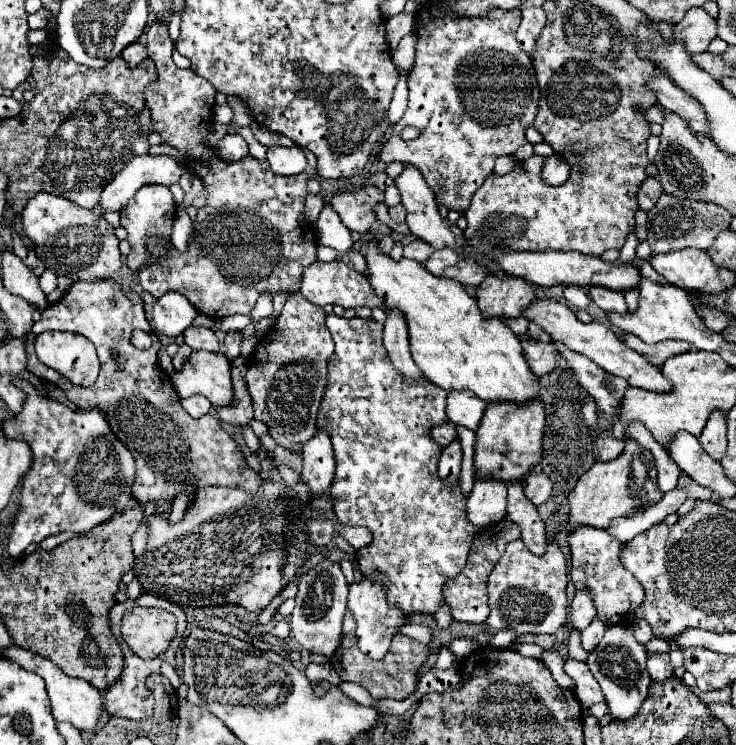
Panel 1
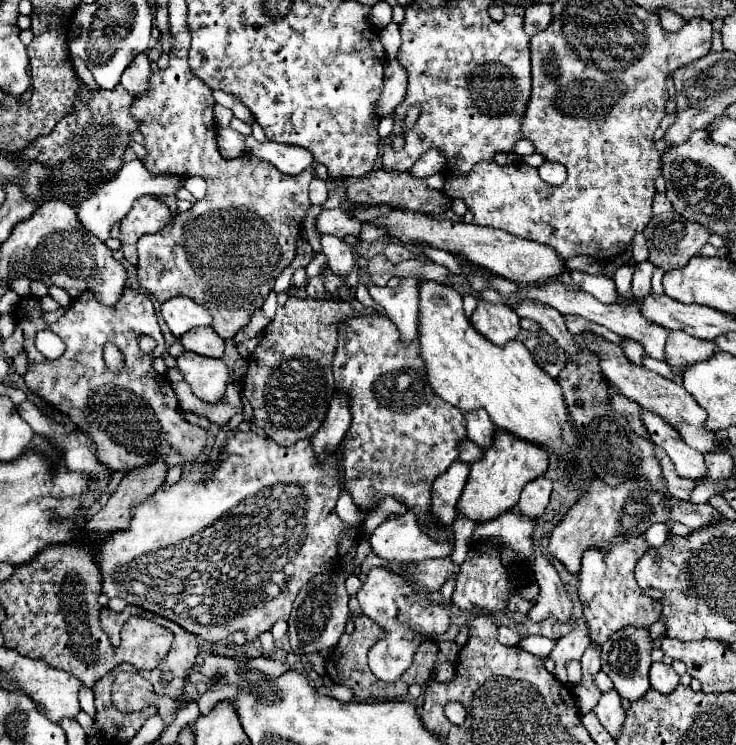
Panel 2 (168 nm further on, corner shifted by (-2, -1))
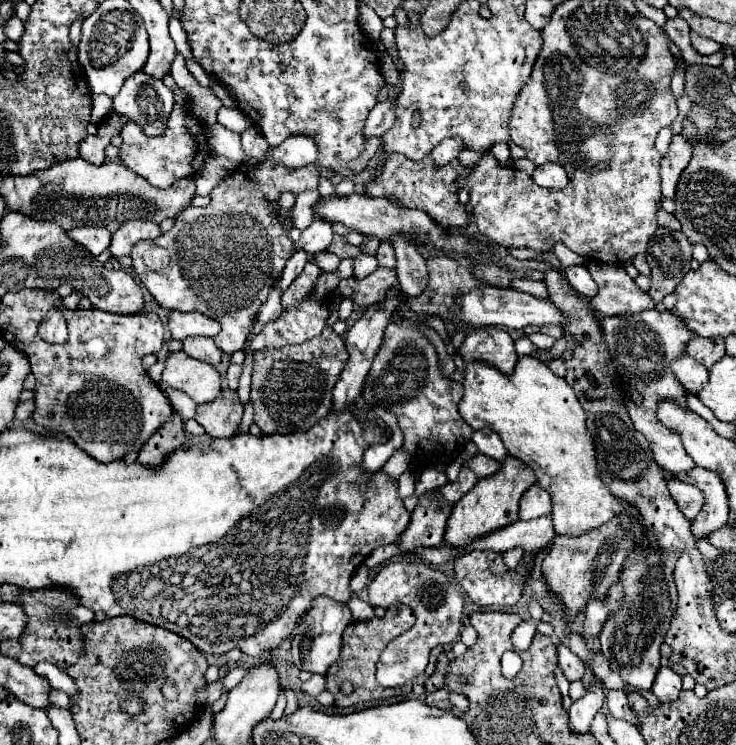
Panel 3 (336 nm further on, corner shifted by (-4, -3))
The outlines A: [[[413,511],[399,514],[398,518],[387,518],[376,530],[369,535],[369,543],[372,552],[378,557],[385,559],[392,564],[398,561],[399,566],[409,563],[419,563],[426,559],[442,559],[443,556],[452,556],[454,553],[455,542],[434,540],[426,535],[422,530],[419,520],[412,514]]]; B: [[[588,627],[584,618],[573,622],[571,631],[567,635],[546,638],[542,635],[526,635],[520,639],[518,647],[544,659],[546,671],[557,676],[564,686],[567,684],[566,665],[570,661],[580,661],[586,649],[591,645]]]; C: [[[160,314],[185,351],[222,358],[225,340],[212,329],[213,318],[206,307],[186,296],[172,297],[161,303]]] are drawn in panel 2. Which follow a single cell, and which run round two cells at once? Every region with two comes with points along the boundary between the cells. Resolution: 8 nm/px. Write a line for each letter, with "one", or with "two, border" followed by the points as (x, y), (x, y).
A: one
B: two, border (555, 639), (555, 644), (549, 653), (549, 656), (555, 663), (554, 673)
C: two, border (211, 326), (194, 326), (178, 339)

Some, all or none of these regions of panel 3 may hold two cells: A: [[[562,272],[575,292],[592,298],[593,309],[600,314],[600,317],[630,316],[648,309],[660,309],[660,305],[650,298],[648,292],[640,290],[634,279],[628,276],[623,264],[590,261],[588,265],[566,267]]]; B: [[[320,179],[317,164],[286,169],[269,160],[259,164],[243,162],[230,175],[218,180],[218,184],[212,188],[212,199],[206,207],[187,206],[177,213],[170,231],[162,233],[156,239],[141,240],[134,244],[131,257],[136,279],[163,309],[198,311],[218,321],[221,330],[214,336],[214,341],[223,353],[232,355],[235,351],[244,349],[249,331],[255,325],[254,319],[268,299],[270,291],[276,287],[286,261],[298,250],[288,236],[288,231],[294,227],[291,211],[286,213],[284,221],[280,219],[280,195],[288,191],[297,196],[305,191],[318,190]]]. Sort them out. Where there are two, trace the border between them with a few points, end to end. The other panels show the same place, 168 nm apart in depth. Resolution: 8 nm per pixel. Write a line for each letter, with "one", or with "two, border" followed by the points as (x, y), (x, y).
A: two, border (588, 265), (589, 273), (597, 285), (597, 292), (592, 298)
B: one

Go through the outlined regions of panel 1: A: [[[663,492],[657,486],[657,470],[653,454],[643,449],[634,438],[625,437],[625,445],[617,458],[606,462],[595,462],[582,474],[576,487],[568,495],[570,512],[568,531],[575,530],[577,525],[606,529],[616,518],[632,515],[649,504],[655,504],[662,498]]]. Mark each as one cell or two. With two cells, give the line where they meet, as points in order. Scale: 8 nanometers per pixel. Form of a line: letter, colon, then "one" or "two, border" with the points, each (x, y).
A: one

